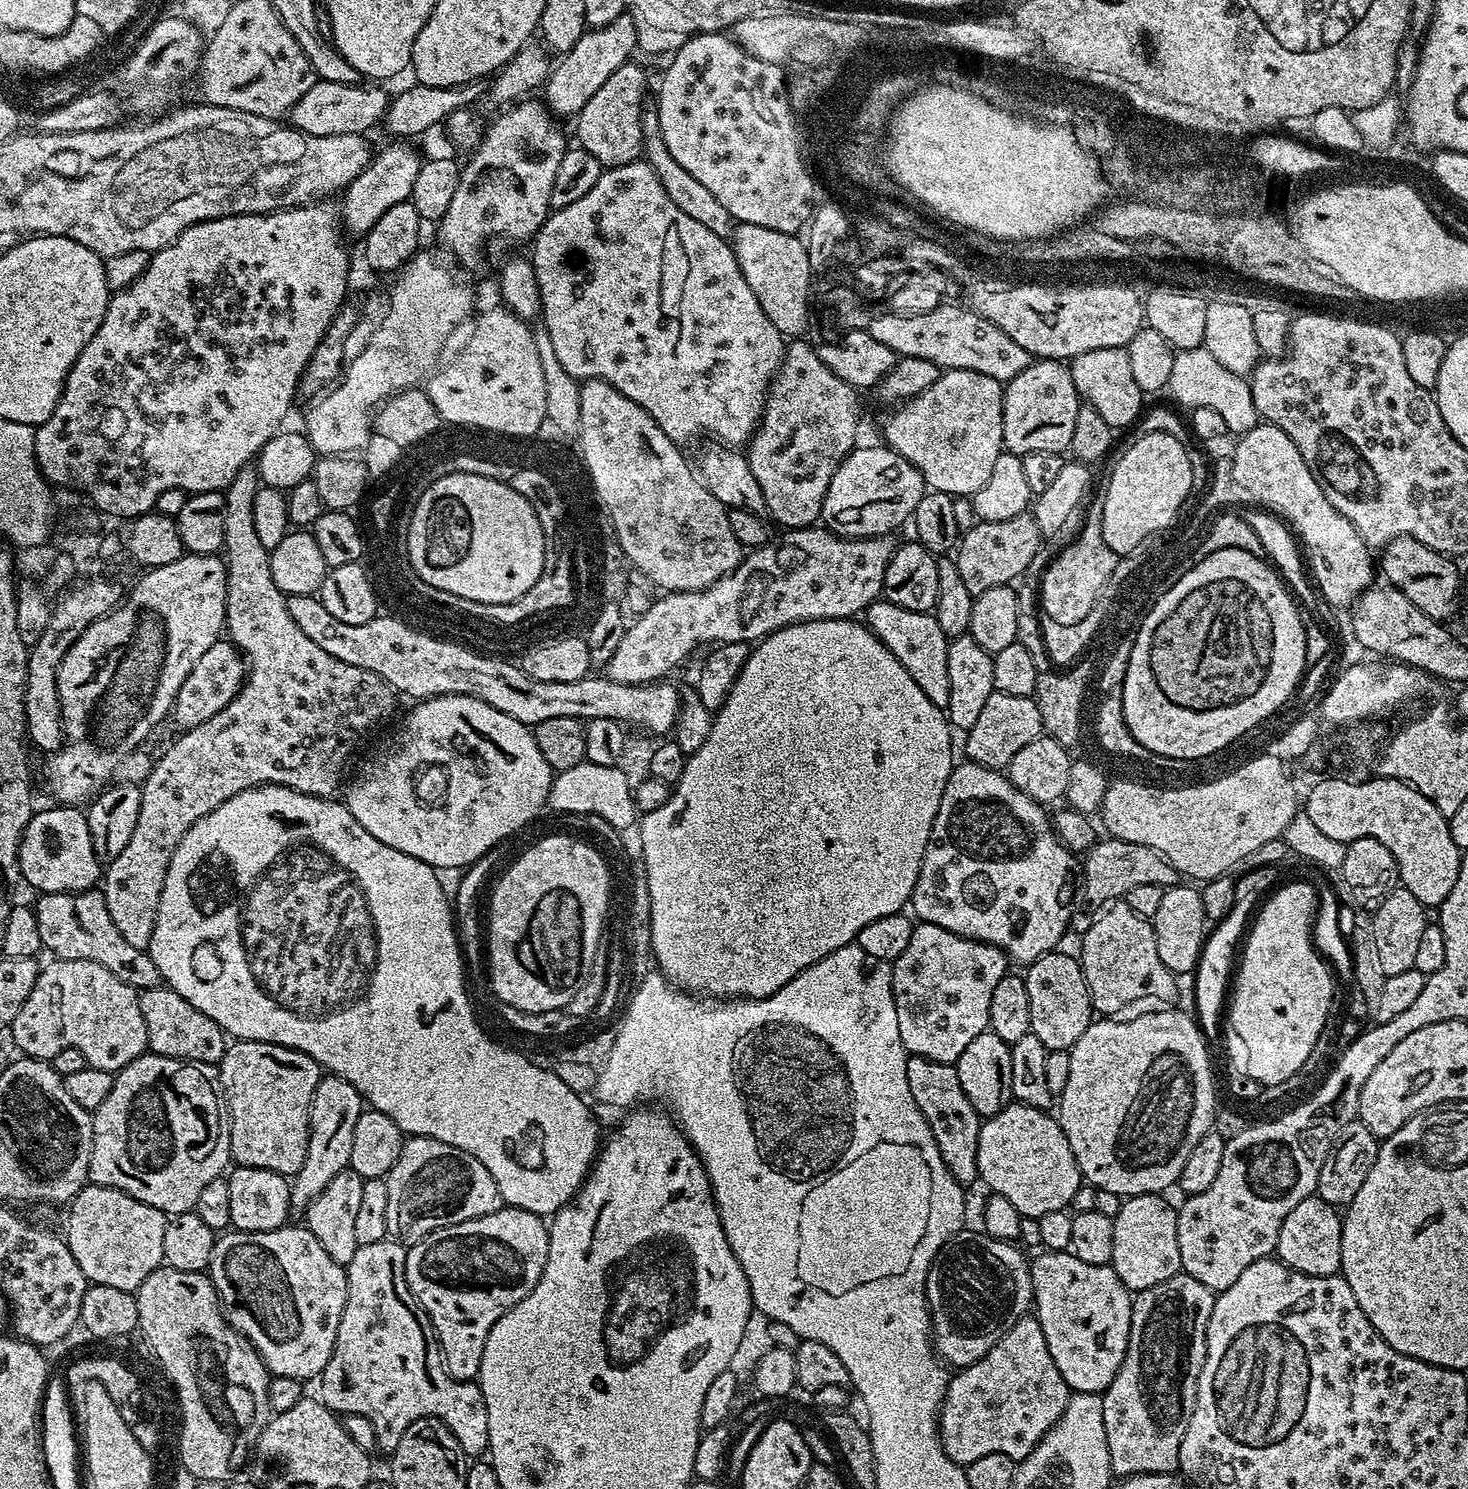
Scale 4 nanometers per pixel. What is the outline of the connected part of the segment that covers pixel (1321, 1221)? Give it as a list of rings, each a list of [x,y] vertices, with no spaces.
[[[1315,1194],[1298,1202],[1298,1206],[1294,1206],[1294,1210],[1290,1210],[1290,1214],[1286,1214],[1286,1222],[1282,1222],[1282,1230],[1278,1230],[1275,1255],[1286,1266],[1290,1266],[1302,1274],[1311,1276],[1337,1275],[1340,1272],[1340,1259],[1342,1258],[1342,1216],[1337,1205],[1328,1204]]]

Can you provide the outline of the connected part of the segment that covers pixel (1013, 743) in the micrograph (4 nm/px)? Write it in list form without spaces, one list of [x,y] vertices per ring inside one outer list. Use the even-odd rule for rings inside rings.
[[[994,691],[980,711],[979,717],[970,726],[970,730],[963,737],[964,752],[973,764],[981,764],[987,768],[997,770],[1007,769],[1010,758],[1022,750],[1022,746],[1034,742],[1044,732],[1042,714],[1038,714],[1038,706],[1031,696],[1018,698],[1014,694],[1002,694]]]

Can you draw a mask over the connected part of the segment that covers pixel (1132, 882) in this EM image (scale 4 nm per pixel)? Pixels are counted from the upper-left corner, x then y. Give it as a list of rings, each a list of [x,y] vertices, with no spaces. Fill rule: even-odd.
[[[1111,838],[1097,839],[1096,845],[1082,856],[1082,875],[1074,897],[1075,911],[1072,913],[1071,931],[1076,931],[1076,934],[1085,932],[1091,926],[1093,918],[1113,902],[1119,901],[1134,886],[1158,886],[1166,889],[1171,888],[1177,880],[1176,867],[1161,852],[1154,851],[1150,846],[1138,846],[1134,842]]]

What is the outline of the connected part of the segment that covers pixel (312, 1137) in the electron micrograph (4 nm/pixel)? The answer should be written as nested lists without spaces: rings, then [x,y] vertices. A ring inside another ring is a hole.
[[[331,1074],[321,1075],[318,1086],[314,1090],[314,1098],[308,1115],[308,1149],[306,1162],[302,1162],[302,1170],[298,1170],[291,1181],[292,1207],[296,1210],[307,1209],[328,1183],[350,1162],[350,1146],[354,1142],[354,1125],[358,1123],[366,1101],[363,1096],[342,1078]]]

